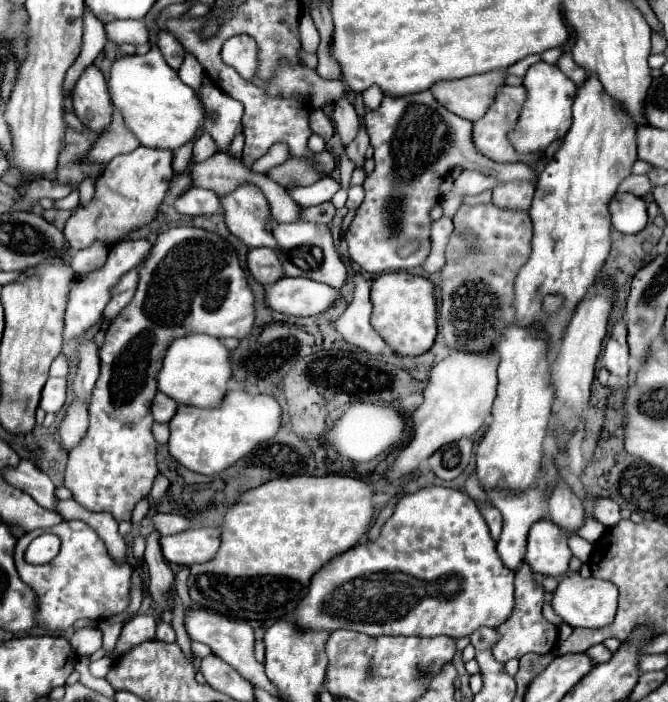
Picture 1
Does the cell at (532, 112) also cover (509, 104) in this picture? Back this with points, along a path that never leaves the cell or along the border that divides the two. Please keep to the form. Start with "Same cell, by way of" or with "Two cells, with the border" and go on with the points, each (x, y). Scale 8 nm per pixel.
Two cells, with the border (523, 85), (527, 90), (527, 100), (524, 107), (521, 107), (517, 126), (509, 131), (509, 141), (513, 144), (513, 148)

